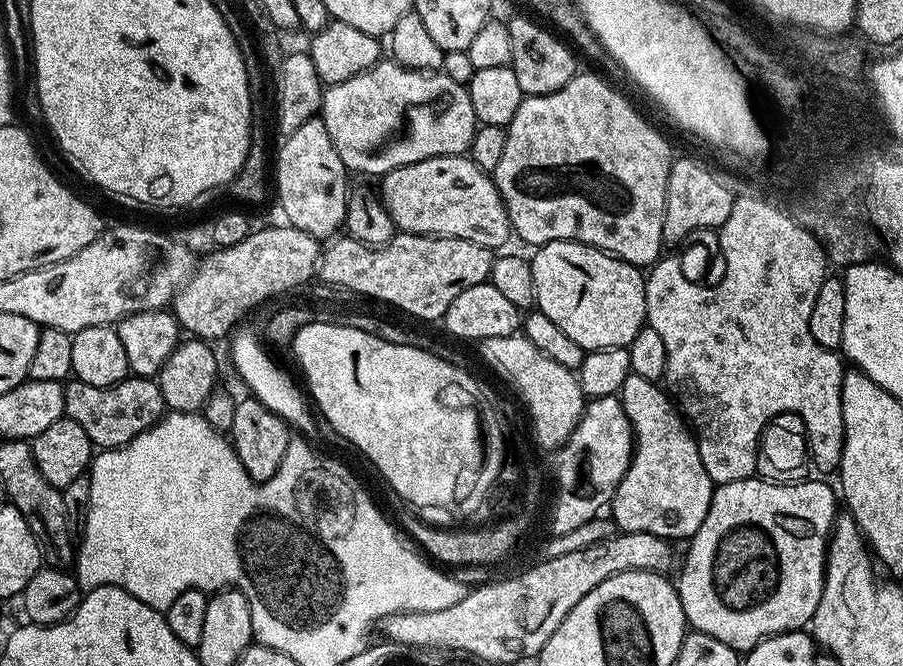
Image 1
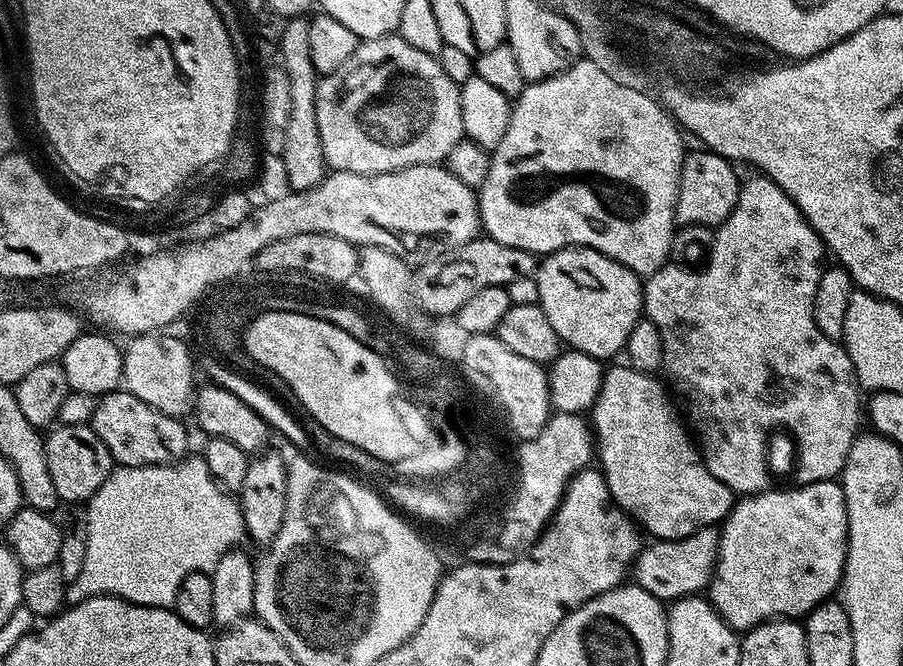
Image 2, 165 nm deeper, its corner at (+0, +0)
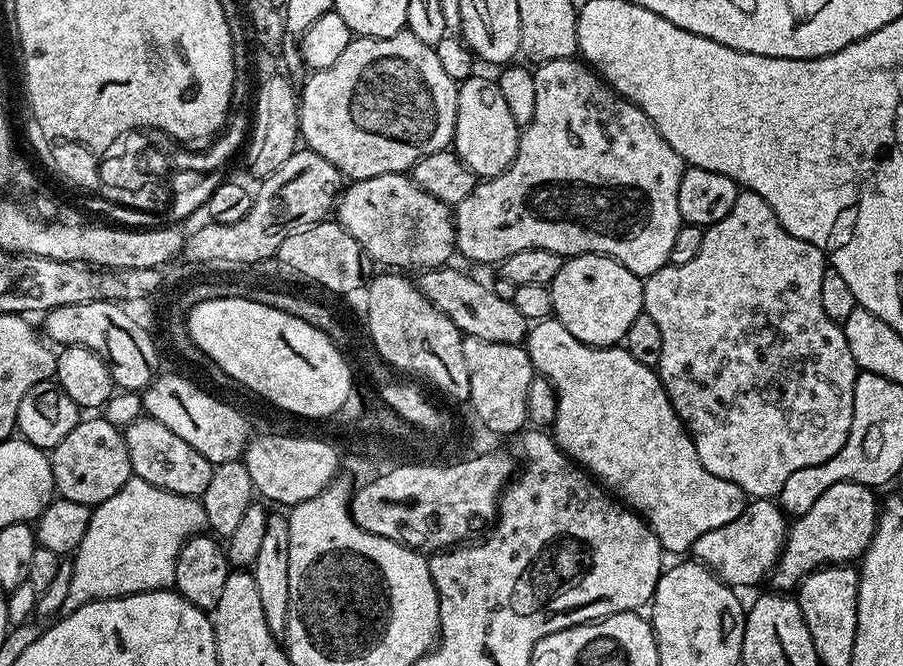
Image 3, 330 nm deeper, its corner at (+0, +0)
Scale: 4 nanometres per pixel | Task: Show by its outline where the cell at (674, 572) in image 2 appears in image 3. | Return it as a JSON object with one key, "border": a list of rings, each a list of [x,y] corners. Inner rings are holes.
{"border":[[[756,498],[745,503],[742,514],[738,514],[734,522],[726,522],[726,526],[718,526],[718,530],[702,534],[702,538],[692,544],[690,552],[729,588],[741,590],[758,583],[767,572],[769,575],[773,571],[789,531],[789,521],[779,503],[772,498]]]}

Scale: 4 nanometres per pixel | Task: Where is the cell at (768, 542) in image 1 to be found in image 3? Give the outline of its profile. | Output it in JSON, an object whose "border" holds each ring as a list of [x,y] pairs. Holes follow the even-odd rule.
{"border":[[[844,480],[841,484],[830,486],[822,493],[818,502],[814,502],[814,506],[806,510],[806,514],[793,519],[774,568],[776,584],[780,587],[777,589],[795,589],[809,572],[830,564],[852,562],[852,559],[855,561],[863,557],[872,535],[876,533],[878,515],[876,495],[877,493],[865,484]]]}

